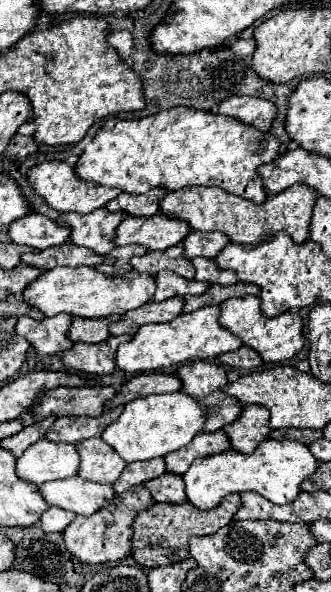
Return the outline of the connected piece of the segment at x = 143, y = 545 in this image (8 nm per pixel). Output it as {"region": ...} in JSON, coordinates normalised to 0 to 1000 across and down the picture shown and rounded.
{"region":[[[701,833],[665,846],[659,856],[610,863],[592,860],[574,846],[556,850],[465,850],[453,860],[429,863],[405,880],[405,904],[399,904],[399,941],[441,961],[514,954],[556,948],[568,941],[568,910],[580,904],[640,904],[665,890],[689,887],[713,863],[725,860],[731,846],[719,833]]]}

